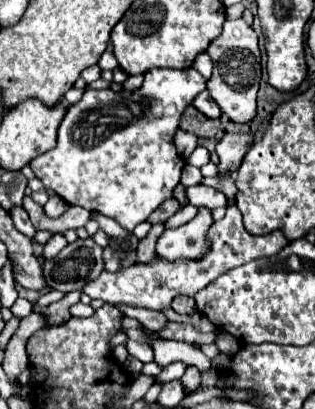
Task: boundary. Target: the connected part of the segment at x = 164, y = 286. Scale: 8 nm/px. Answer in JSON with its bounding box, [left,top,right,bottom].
[83,205,289,313]

